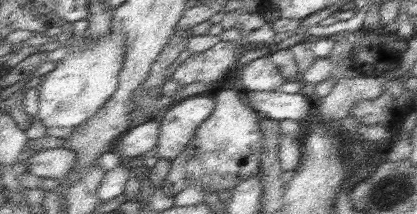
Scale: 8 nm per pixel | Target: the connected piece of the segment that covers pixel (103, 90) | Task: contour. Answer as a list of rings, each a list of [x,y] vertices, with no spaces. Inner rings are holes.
[[[112,33],[105,38],[99,39],[99,42],[88,43],[87,38],[81,37],[79,40],[72,42],[73,48],[71,56],[57,62],[55,70],[44,75],[45,78],[36,86],[39,90],[39,111],[38,120],[42,121],[45,127],[65,128],[78,127],[84,121],[98,112],[108,102],[108,99],[115,93],[119,84],[119,73],[123,68],[125,54],[125,37]]]

